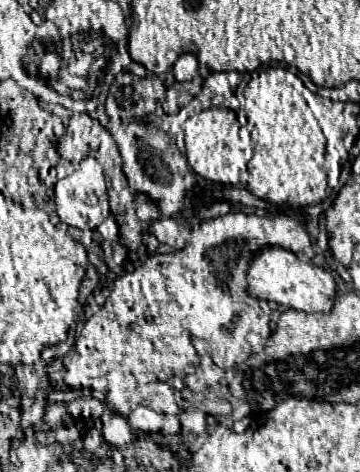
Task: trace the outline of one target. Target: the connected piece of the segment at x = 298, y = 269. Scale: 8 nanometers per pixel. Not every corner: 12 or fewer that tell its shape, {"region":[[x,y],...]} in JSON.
{"region":[[283,247],[247,271],[253,299],[305,313],[333,305],[329,271]]}

